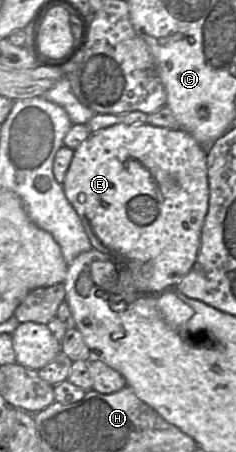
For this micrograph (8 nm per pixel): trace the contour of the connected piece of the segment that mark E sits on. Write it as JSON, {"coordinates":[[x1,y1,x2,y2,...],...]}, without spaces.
{"coordinates":[[117,124,96,132,74,149,74,154,65,174,62,188,65,197,78,214,92,247,109,255,119,270,120,284,114,290,114,284,108,284,116,294,157,292,176,284,194,265,201,243,201,232,208,211,209,187,207,177,206,150,185,130,181,128,164,128,150,124]]}

